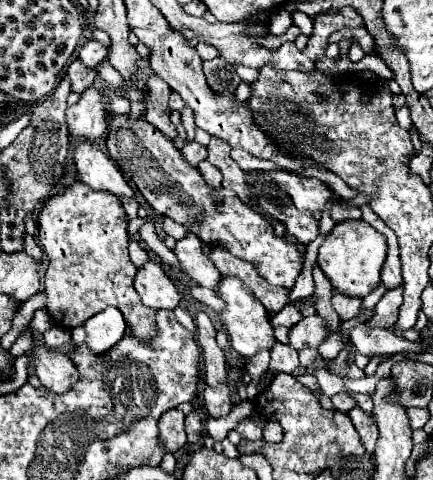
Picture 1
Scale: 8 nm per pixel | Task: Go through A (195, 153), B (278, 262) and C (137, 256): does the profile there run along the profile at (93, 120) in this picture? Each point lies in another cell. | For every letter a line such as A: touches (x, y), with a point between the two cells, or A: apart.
A: apart
B: touches (107, 127)
C: apart

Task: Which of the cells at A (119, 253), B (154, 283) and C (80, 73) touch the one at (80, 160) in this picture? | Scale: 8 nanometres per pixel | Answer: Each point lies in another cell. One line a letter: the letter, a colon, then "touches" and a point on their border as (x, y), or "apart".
A: touches (100, 190)
B: apart
C: apart

